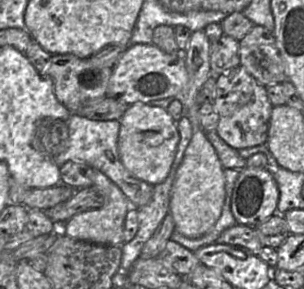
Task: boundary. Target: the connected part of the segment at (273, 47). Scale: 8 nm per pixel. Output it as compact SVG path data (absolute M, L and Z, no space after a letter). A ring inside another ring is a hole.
M254 25L239 41L239 59L240 66L263 86L288 80L274 35L262 26Z

